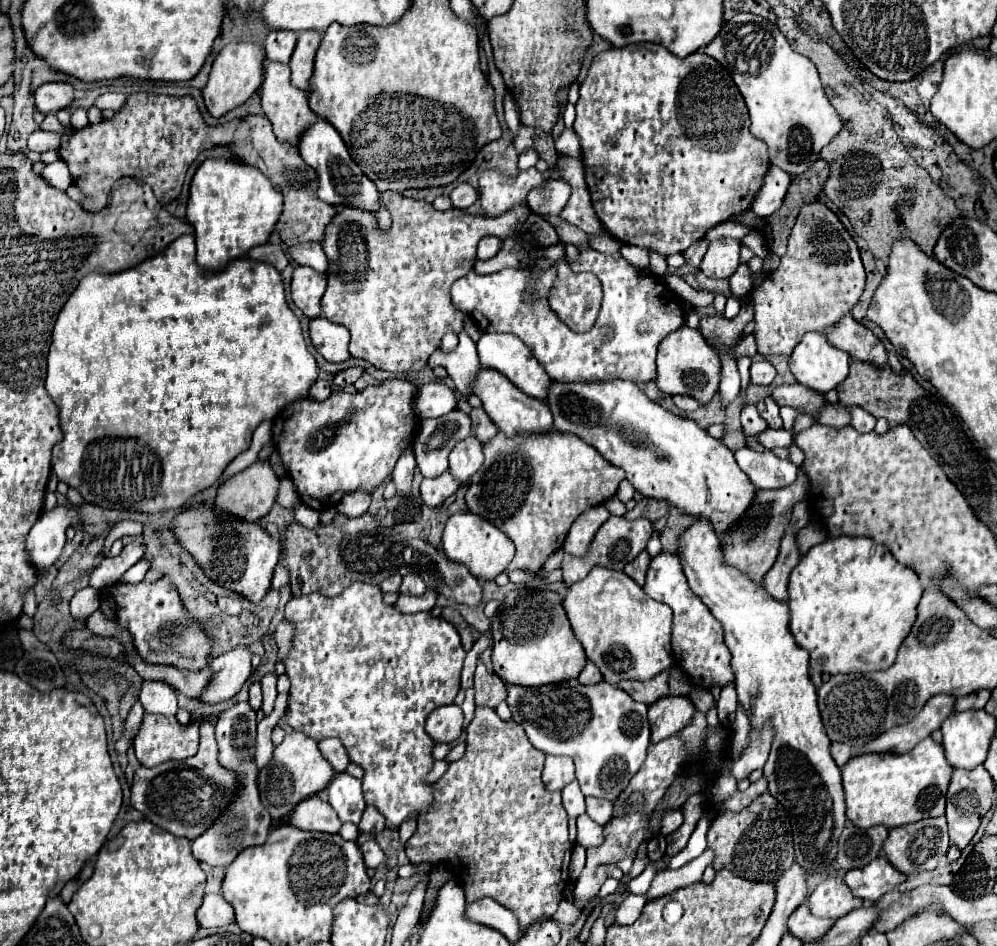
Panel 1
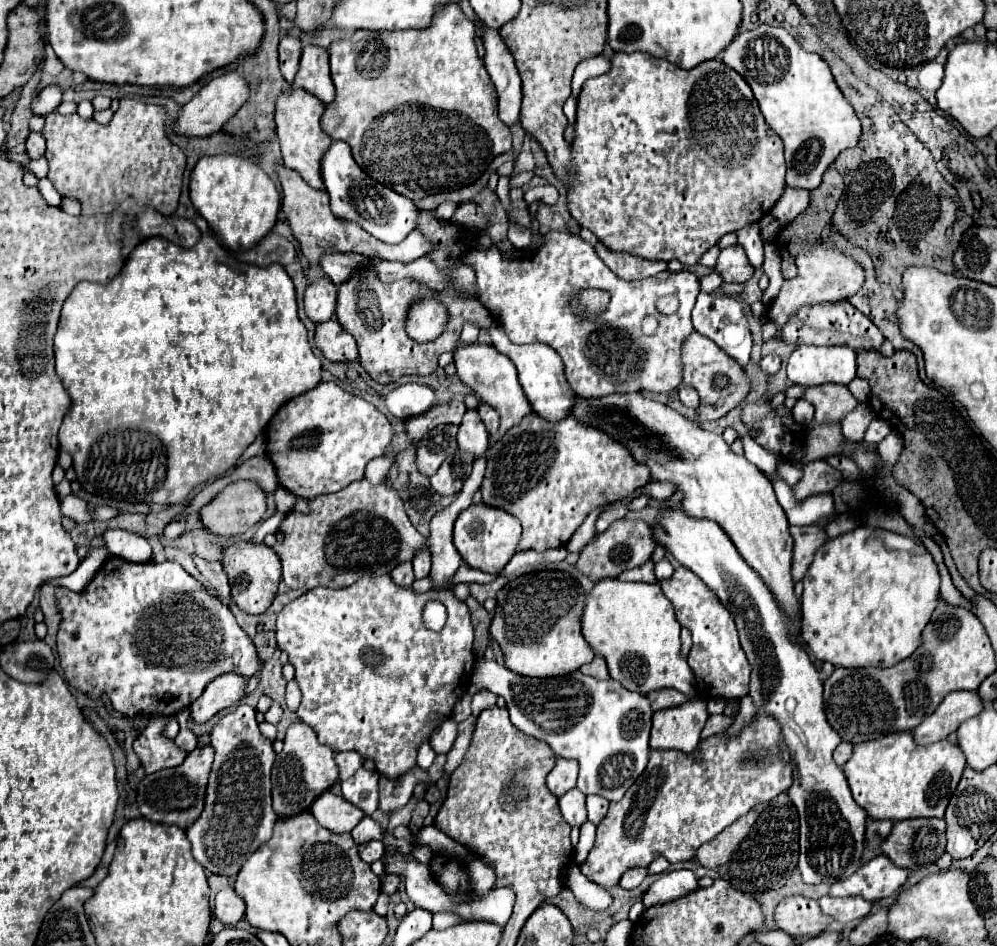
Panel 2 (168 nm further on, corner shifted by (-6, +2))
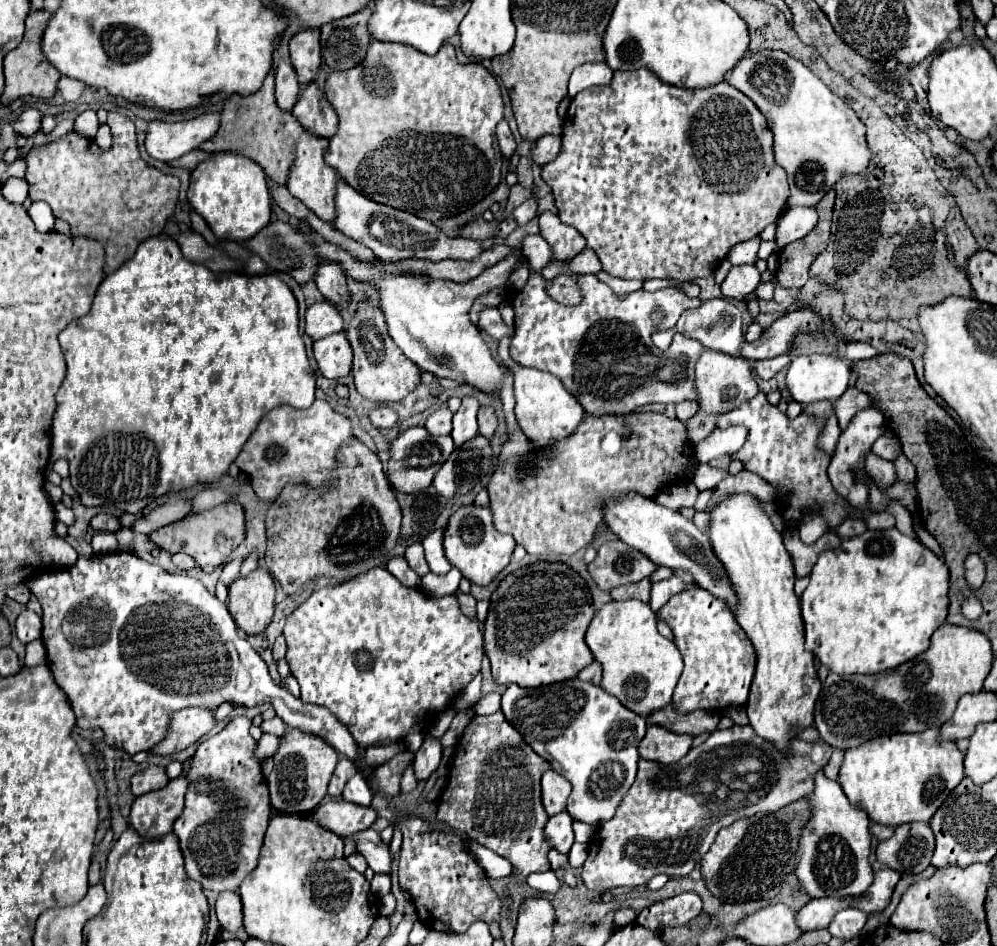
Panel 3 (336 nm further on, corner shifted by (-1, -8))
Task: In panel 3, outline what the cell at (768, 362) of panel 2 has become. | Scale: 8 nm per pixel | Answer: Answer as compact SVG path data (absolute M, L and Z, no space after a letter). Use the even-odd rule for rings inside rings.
M778 355L772 359L764 359L764 361L754 361L754 371L760 379L770 379L774 377L780 369L784 369L790 363L790 355Z

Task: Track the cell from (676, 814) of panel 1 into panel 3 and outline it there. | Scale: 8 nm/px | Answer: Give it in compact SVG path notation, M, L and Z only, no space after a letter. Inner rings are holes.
M734 725L732 729L714 731L700 747L692 747L676 765L660 765L640 759L636 781L618 805L616 815L590 839L588 859L582 867L582 881L588 889L602 893L610 887L644 885L658 873L668 877L686 877L710 849L722 827L732 825L740 817L778 811L792 801L808 797L814 787L816 771L828 763L828 755L832 755L832 751L834 749L822 739L816 743L796 739L790 747L790 755L784 757L772 743L760 739L750 725Z

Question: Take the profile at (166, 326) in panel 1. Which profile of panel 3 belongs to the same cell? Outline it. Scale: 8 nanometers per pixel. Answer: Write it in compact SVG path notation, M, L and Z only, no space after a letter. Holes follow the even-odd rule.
M168 235L146 239L136 255L118 267L112 275L106 275L100 283L92 309L88 315L72 321L60 333L60 345L66 357L66 377L56 395L56 413L50 427L51 463L60 458L70 463L70 481L78 491L82 505L86 507L114 507L126 513L140 513L148 501L164 493L178 493L196 483L212 483L228 473L230 463L242 451L246 439L256 429L262 415L276 405L292 405L296 409L310 407L314 403L316 377L308 365L306 347L298 333L298 303L290 287L272 273L246 275L246 273L212 273L204 265L192 263L180 255L178 243Z

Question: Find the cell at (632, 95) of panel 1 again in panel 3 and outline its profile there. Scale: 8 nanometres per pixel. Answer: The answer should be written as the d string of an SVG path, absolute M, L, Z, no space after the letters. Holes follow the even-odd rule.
M650 69L638 71L616 71L614 79L606 87L582 89L570 103L564 127L562 127L562 149L558 157L542 167L542 179L550 185L554 203L558 207L558 217L576 227L588 241L588 247L598 255L602 269L620 279L676 279L694 281L698 277L708 277L726 259L728 251L752 237L758 237L770 223L776 223L786 211L786 201L790 195L786 171L778 167L772 151L772 133L760 109L728 83L718 83L708 89L680 89L660 81Z

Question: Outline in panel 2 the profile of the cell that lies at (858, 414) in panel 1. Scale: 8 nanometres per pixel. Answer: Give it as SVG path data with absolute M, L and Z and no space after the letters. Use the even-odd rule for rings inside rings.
M877 417L877 419L873 419L871 425L867 427L867 431L865 431L865 441L877 445L889 431L891 431L891 425L889 425L885 419L879 419L879 417Z

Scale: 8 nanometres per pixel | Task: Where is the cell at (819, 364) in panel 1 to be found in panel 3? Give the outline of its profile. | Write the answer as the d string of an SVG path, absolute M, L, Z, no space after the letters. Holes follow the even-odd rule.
M832 355L792 357L786 385L794 401L808 405L814 401L836 401L846 389L850 367Z

